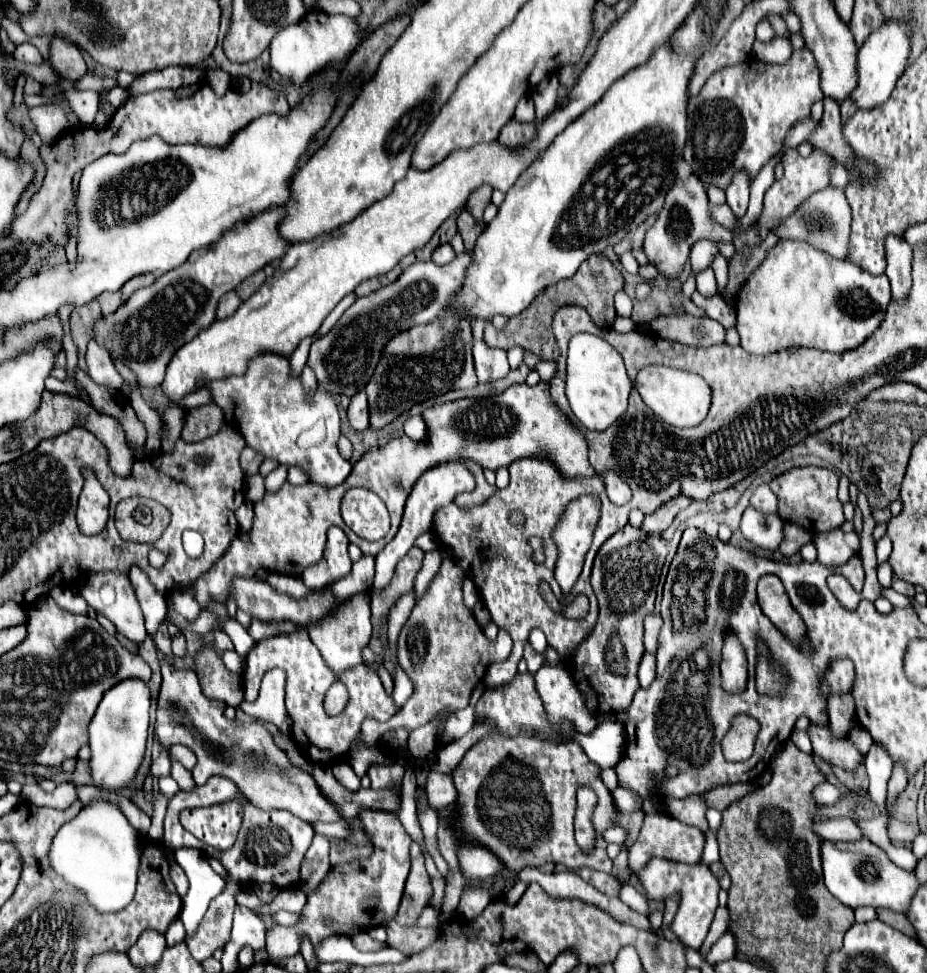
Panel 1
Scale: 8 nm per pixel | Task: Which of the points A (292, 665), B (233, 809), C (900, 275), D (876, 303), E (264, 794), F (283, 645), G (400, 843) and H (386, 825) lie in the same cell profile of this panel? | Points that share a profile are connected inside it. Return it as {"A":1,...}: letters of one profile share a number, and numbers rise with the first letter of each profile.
{"A":1,"B":2,"C":3,"D":4,"E":5,"F":1,"G":6,"H":6}

